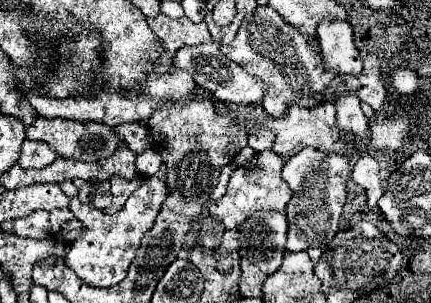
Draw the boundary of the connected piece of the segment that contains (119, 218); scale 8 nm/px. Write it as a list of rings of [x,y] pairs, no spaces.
[[[147,177],[145,183],[127,199],[121,211],[115,215],[107,215],[95,207],[81,203],[77,197],[71,199],[69,209],[83,223],[83,233],[69,245],[69,253],[65,255],[67,265],[89,285],[93,287],[111,287],[125,279],[131,259],[135,257],[137,245],[143,235],[153,227],[155,217],[161,209],[161,203],[167,197],[167,185],[157,177]]]

